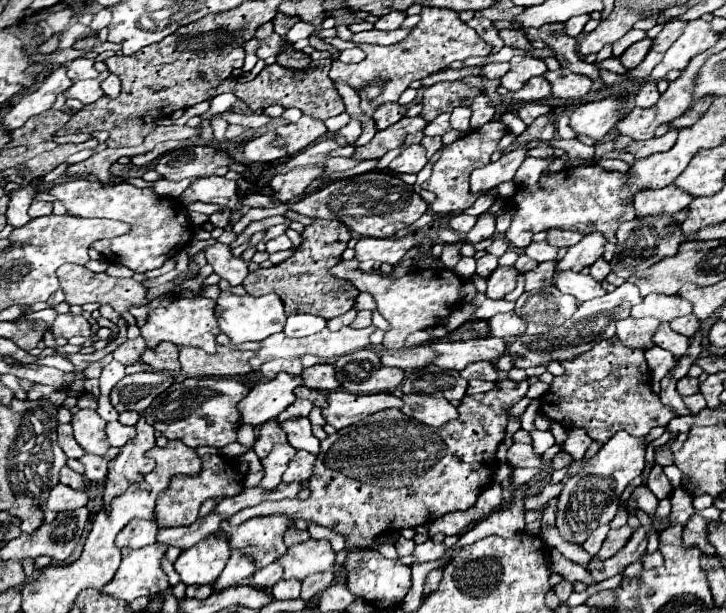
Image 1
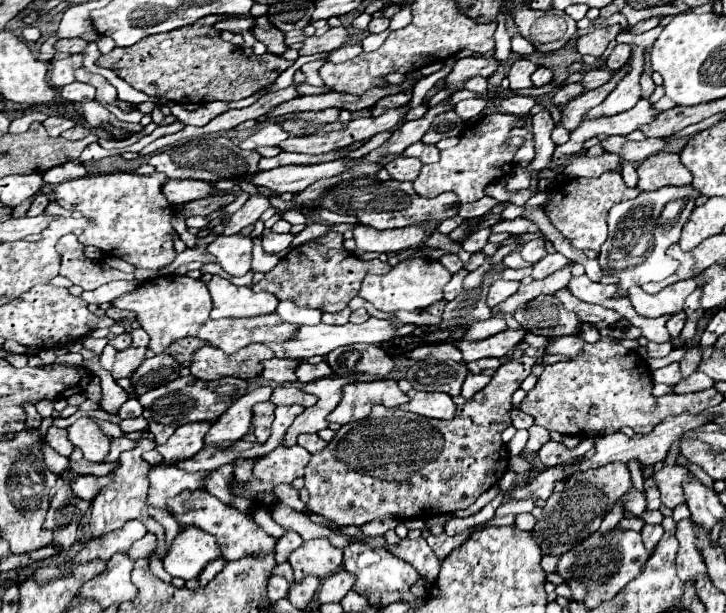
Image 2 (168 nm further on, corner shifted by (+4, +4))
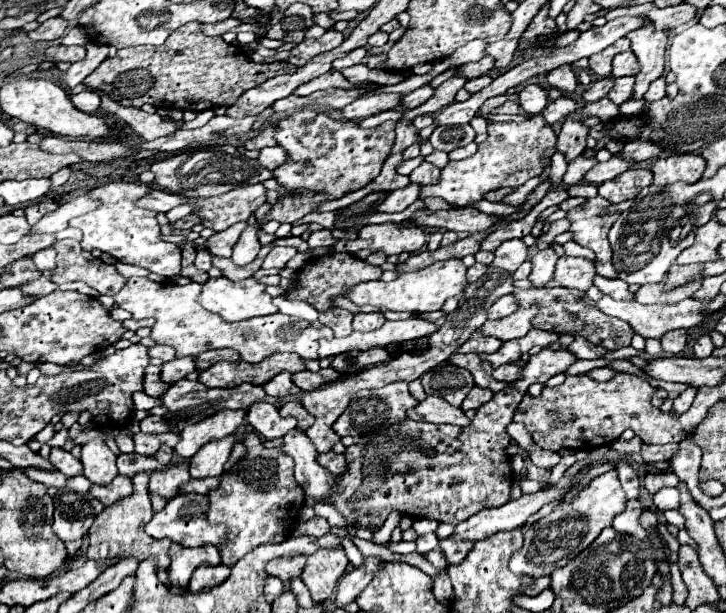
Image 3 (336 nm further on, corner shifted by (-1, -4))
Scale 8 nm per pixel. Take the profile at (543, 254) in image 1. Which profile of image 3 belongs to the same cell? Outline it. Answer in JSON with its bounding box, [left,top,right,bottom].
[528,248,558,286]

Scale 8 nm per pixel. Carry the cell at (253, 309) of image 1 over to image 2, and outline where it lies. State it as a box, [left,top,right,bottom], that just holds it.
[207,276,279,318]

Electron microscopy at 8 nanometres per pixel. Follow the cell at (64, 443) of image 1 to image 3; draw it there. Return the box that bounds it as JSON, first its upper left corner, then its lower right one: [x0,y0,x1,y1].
[50,448,82,476]

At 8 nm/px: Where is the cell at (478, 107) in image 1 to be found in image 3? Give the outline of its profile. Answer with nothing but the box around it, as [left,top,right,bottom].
[464,74,492,94]

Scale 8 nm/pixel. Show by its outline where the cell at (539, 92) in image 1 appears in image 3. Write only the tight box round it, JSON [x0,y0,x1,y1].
[548,64,578,92]

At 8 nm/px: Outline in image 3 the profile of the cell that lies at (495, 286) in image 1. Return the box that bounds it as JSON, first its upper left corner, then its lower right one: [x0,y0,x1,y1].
[488,296,516,320]

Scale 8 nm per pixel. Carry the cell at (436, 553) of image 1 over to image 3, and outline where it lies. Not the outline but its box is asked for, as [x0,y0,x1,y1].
[440,538,474,564]

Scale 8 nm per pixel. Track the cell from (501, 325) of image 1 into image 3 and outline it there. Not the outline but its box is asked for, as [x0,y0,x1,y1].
[458,334,502,354]

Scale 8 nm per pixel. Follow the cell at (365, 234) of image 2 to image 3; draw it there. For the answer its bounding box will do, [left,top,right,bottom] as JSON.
[358,222,426,256]

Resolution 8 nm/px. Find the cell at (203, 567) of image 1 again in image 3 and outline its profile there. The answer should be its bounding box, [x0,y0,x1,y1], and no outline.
[168,544,220,588]

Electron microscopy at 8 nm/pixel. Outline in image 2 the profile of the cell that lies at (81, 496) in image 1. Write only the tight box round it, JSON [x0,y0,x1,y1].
[71,476,109,500]

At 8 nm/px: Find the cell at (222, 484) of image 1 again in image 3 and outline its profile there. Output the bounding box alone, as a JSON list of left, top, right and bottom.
[150,460,190,498]

